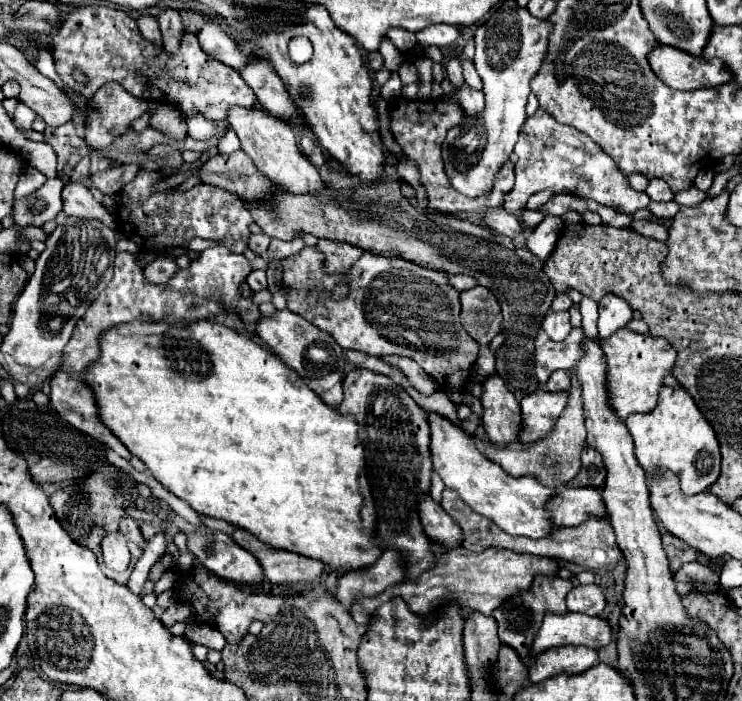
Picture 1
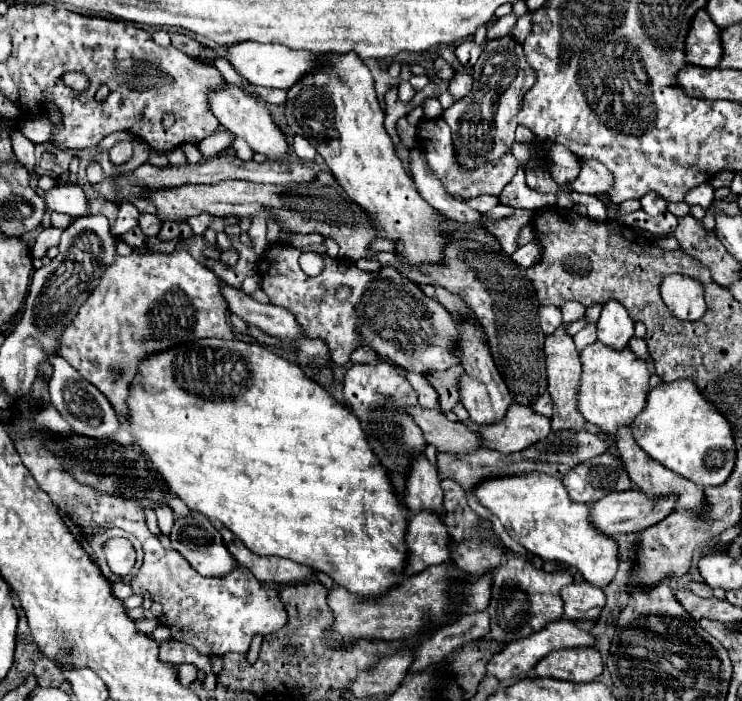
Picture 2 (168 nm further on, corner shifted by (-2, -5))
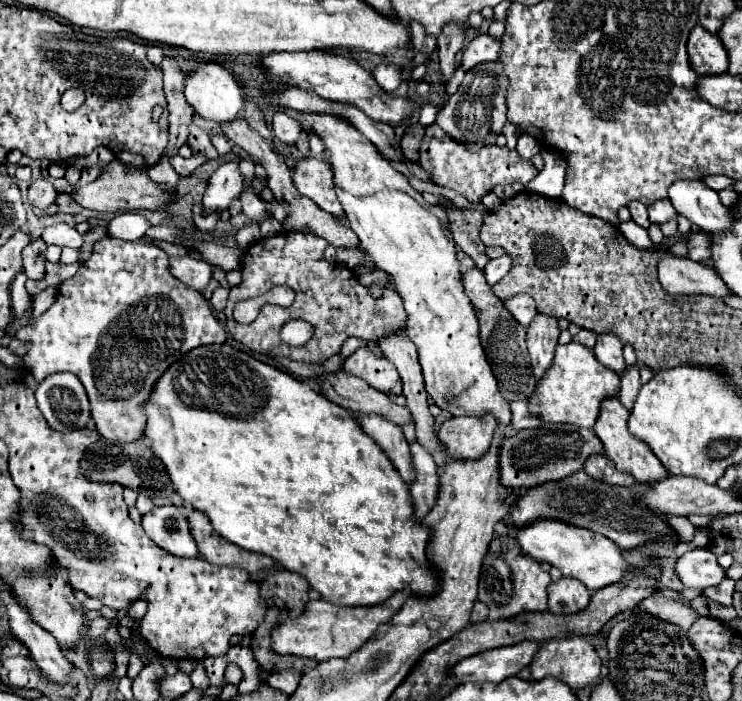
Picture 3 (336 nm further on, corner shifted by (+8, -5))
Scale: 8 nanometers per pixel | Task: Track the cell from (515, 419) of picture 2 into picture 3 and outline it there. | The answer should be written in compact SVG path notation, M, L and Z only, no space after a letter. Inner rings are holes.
M494 415L452 417L440 425L438 437L446 445L450 457L480 459L490 451L496 427L498 421Z

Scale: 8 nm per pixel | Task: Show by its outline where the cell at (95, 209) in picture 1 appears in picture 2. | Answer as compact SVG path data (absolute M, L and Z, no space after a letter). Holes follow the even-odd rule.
M60 185L50 191L40 193L46 199L46 207L50 211L66 213L70 217L82 217L88 209L88 199L78 185Z

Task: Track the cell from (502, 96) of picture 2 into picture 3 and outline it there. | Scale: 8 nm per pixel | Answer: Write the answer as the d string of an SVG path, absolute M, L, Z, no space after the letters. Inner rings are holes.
M488 61L472 67L464 75L464 83L458 87L454 95L440 107L436 115L436 125L440 125L454 141L462 143L468 151L478 151L484 145L496 143L502 127L506 123L506 91L508 77L504 73L504 63Z

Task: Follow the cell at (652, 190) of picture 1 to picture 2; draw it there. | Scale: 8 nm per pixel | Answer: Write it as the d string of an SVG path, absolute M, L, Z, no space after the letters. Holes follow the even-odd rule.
M648 193L640 199L640 205L642 205L642 211L646 211L648 215L656 217L660 213L666 211L666 201L662 197L658 197L656 193Z

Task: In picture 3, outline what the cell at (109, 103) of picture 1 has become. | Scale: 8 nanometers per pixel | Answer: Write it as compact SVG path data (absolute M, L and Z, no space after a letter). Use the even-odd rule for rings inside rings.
M70 88L64 92L60 103L63 109L72 112L79 108L85 101L85 94L82 89Z

